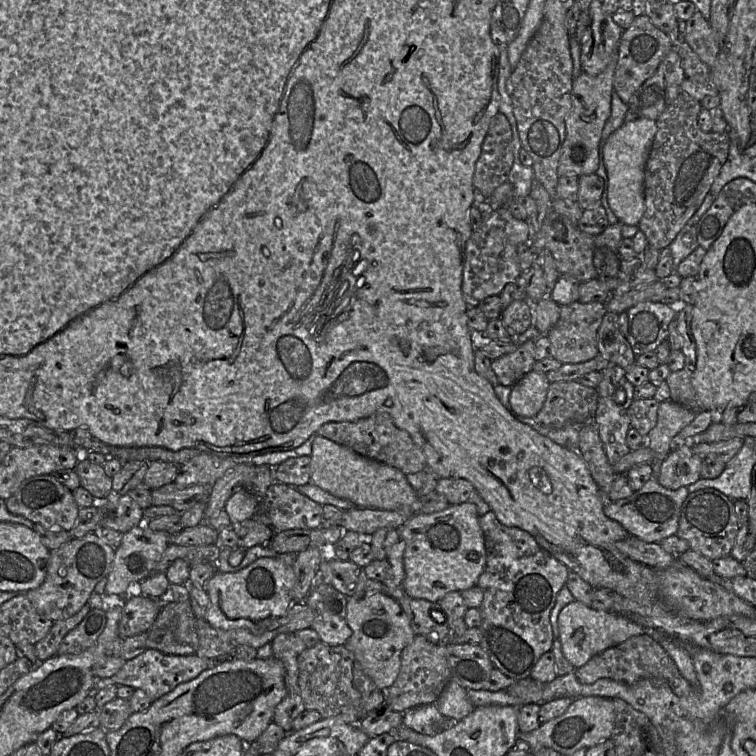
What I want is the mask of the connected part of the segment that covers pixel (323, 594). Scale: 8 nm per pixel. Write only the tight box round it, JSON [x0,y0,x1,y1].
[305,581,352,646]

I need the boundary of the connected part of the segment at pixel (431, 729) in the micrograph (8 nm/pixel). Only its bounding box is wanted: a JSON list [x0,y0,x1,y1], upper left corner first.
[403,703,452,736]

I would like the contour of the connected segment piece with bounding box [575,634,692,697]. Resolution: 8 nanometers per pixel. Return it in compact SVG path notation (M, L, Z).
M648 634L629 638L621 644L593 656L585 665L575 670L577 679L583 684L592 684L601 678L609 678L624 684L634 684L642 679L665 680L678 697L689 696L692 687L681 675L678 667L662 646Z

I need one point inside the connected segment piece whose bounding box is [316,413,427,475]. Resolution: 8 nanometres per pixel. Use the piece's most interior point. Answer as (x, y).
(376, 437)

